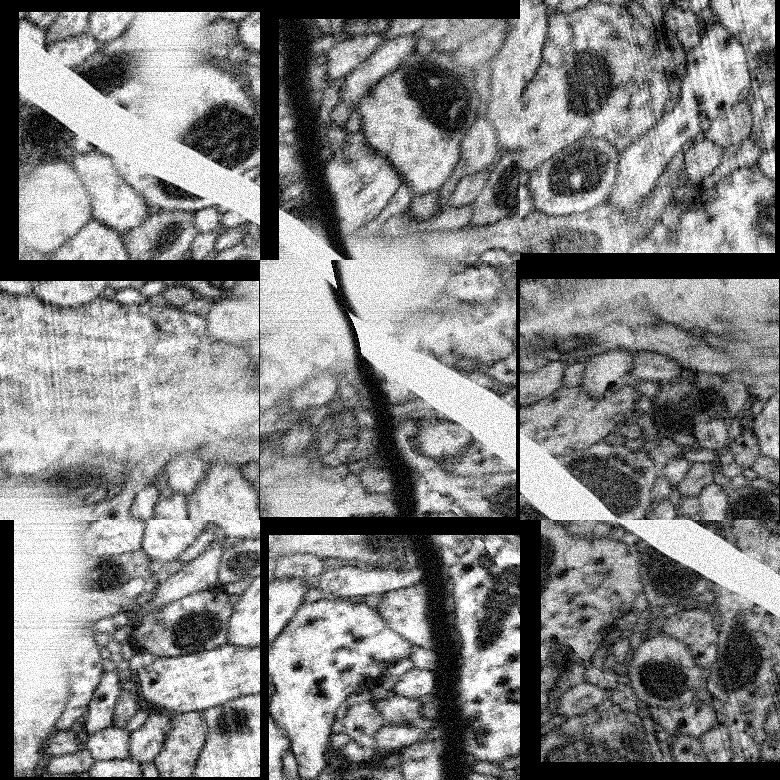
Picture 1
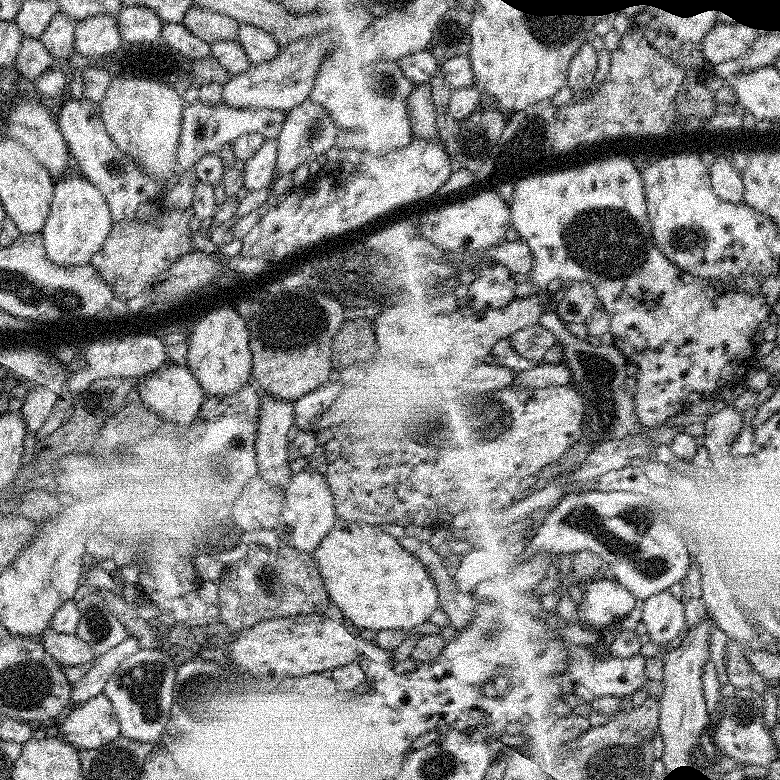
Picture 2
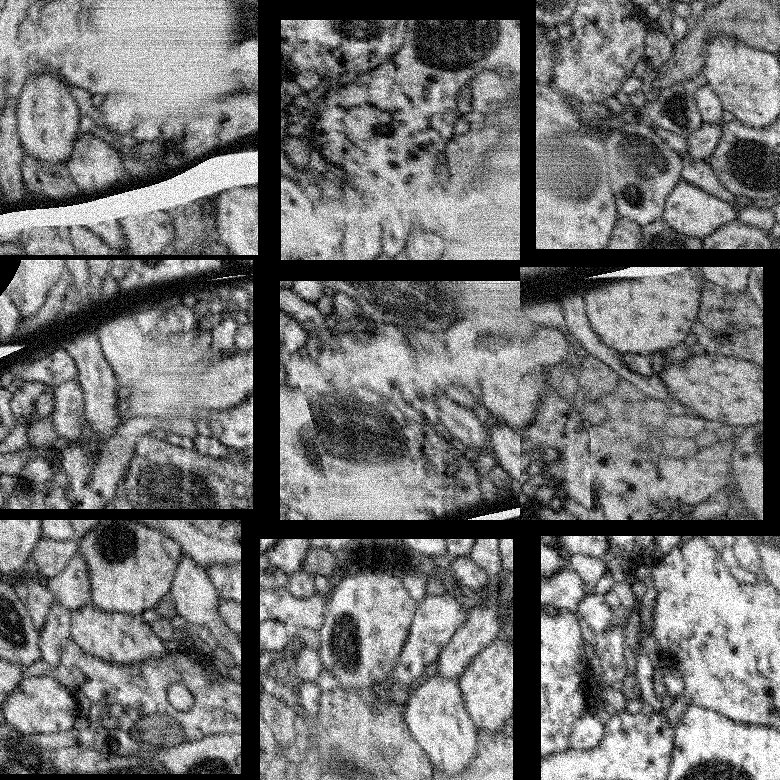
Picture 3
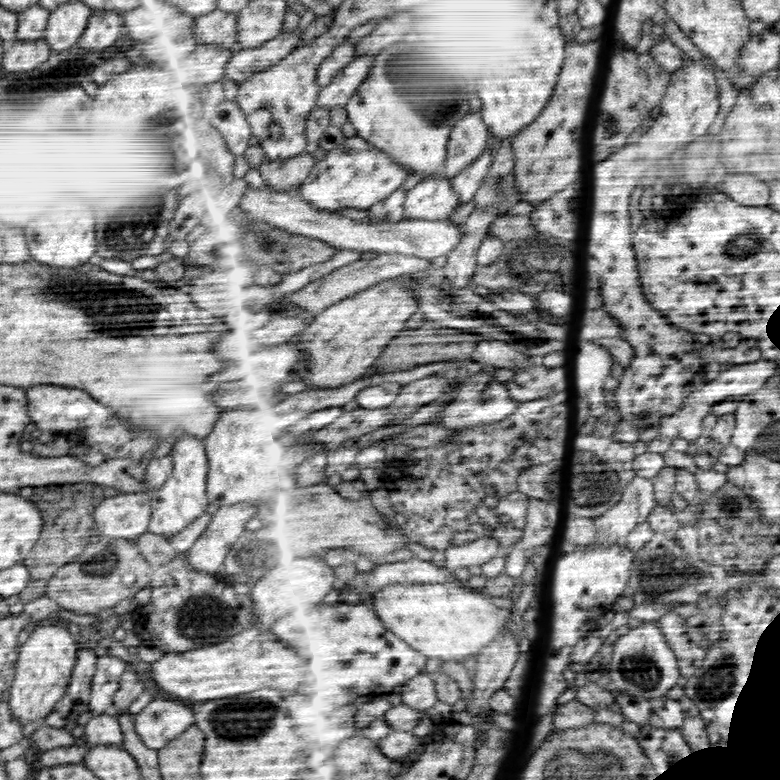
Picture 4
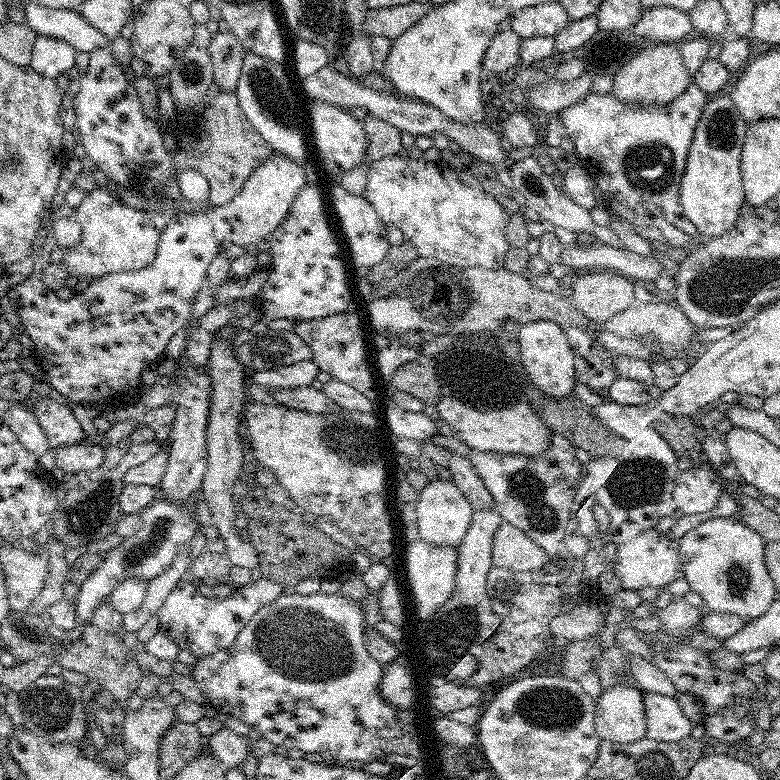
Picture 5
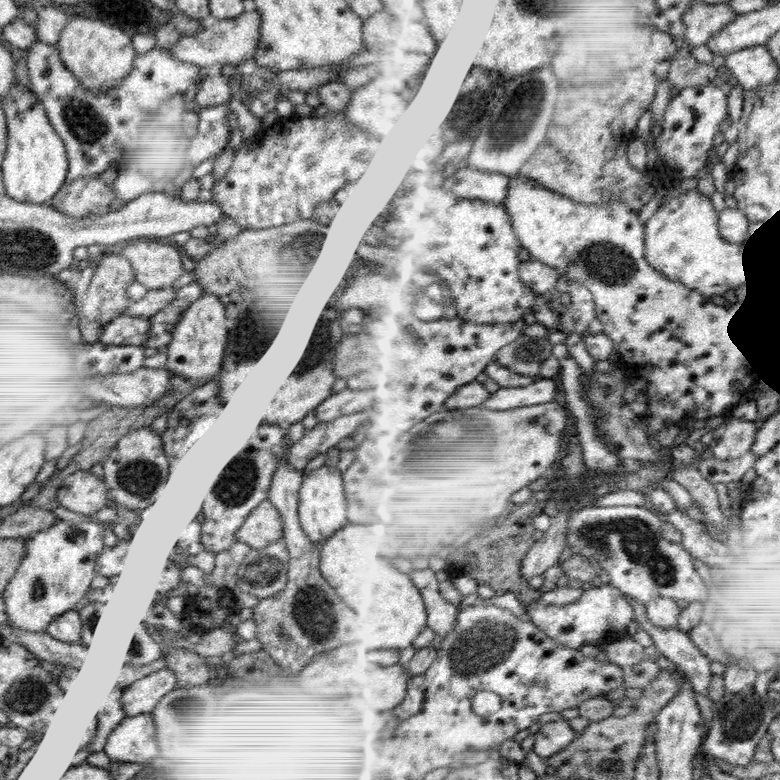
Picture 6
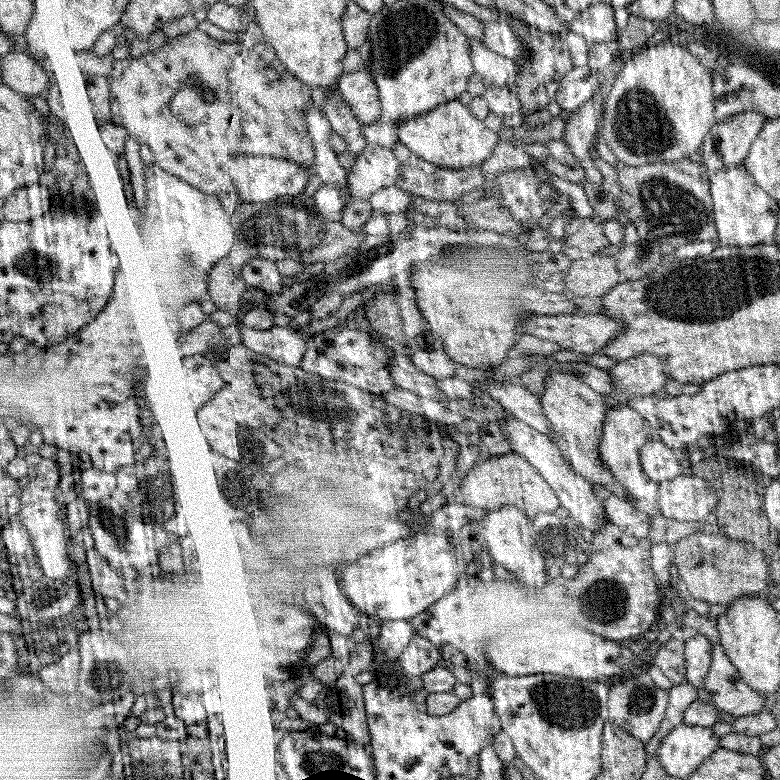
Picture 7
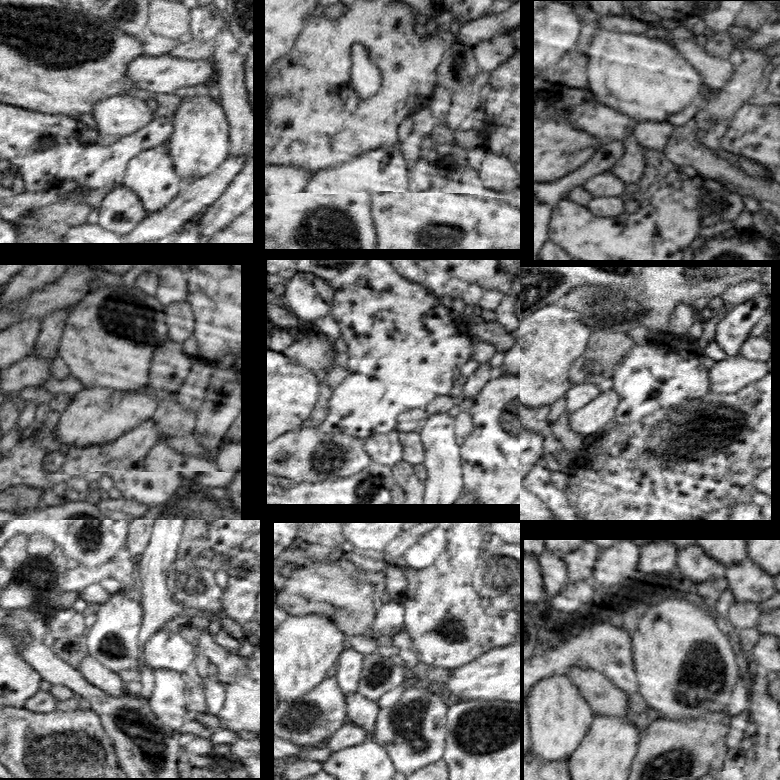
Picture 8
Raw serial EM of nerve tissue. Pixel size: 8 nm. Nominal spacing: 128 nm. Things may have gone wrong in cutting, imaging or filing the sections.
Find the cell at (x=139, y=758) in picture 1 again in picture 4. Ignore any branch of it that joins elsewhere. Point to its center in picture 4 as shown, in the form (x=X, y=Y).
(x=157, y=724)

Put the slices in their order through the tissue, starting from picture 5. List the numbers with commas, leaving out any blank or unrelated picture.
5, 6, 2, 3, 8, 7, 4, 1

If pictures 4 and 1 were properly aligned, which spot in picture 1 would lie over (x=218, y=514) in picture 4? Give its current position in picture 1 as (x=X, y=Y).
(x=210, y=527)

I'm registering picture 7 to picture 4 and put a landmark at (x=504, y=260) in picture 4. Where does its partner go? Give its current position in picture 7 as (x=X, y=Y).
(x=313, y=223)

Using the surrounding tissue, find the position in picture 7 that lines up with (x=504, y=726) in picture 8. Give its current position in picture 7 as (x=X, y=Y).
(x=548, y=700)

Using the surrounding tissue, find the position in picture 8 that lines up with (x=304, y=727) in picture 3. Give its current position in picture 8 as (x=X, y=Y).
(x=741, y=743)

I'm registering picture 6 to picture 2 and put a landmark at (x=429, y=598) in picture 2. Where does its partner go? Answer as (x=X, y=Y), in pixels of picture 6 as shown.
(x=428, y=620)

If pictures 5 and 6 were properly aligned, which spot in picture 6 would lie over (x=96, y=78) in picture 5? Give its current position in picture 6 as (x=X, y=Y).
(x=700, y=87)

